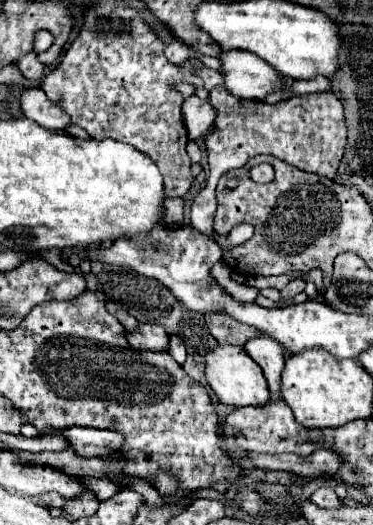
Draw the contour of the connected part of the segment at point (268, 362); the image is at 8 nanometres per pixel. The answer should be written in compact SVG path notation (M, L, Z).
M257 337L245 345L245 351L261 367L269 385L269 393L277 395L281 387L281 371L285 365L283 347L279 343L273 343L271 337Z

